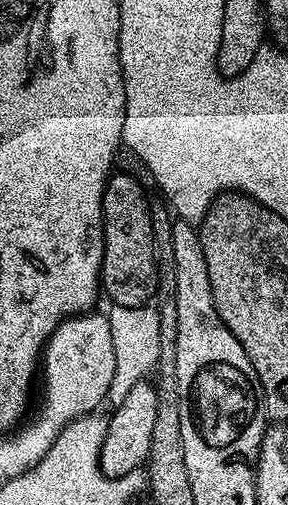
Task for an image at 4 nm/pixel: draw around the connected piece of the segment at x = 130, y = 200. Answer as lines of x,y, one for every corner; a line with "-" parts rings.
118,171
110,175
105,183
101,199
101,217
103,218
103,262
101,263
100,287
110,296
110,301
128,308
144,308
154,299
159,287
157,281
157,256
153,253
153,216
149,213
149,200
145,197
145,188
133,176

